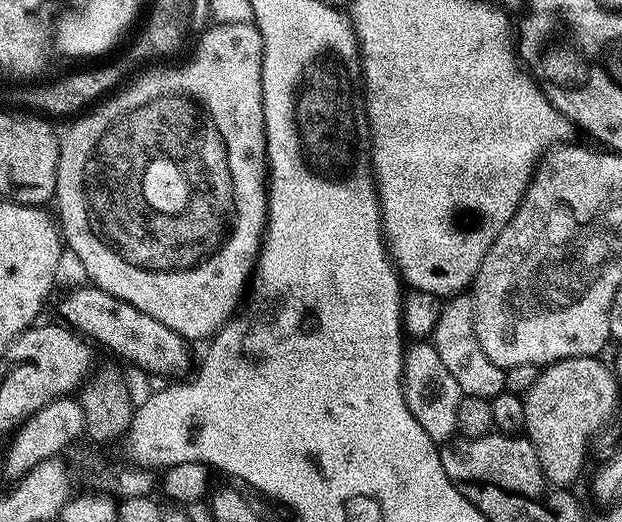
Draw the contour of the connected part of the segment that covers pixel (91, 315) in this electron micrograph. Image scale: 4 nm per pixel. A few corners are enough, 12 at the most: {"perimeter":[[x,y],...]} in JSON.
{"perimeter":[[94,286],[58,319],[155,376],[192,371],[192,345]]}

